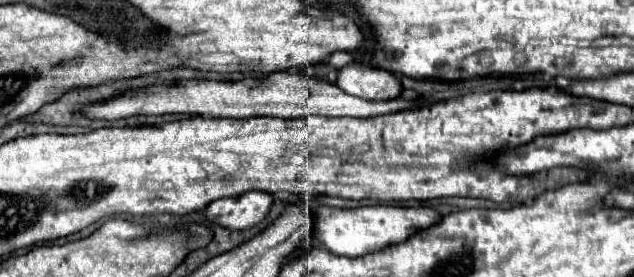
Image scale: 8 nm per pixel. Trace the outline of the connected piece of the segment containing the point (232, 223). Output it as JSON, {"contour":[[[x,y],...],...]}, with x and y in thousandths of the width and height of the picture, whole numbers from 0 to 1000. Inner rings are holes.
{"contour":[[[394,686],[372,715],[347,715],[322,758],[325,787],[363,830],[388,830],[413,801],[426,758],[432,708],[423,693]]]}

